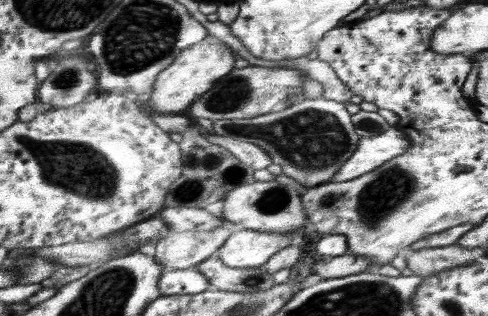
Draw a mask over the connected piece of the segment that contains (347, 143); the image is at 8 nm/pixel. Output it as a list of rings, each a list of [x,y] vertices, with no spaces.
[[[320,96],[315,99],[304,98],[283,110],[251,119],[224,119],[223,123],[213,123],[213,131],[219,135],[227,135],[227,137],[233,137],[235,133],[235,140],[249,142],[263,148],[263,151],[272,157],[272,163],[281,165],[282,174],[298,181],[306,191],[321,183],[331,182],[336,171],[340,170],[342,164],[357,149],[360,137],[355,133],[350,117],[351,114],[347,112],[345,103],[331,101]]]

